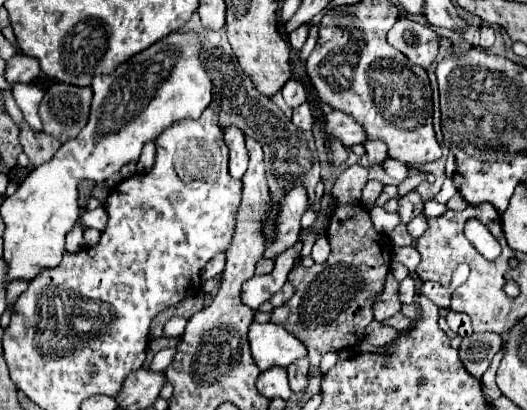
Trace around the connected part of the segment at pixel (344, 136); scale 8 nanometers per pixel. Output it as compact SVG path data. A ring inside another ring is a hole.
M339 110L329 112L327 128L329 128L329 132L333 132L333 136L337 136L349 148L365 142L365 130L361 128L361 124L357 124L357 120L353 116L349 116L345 112L339 112Z

